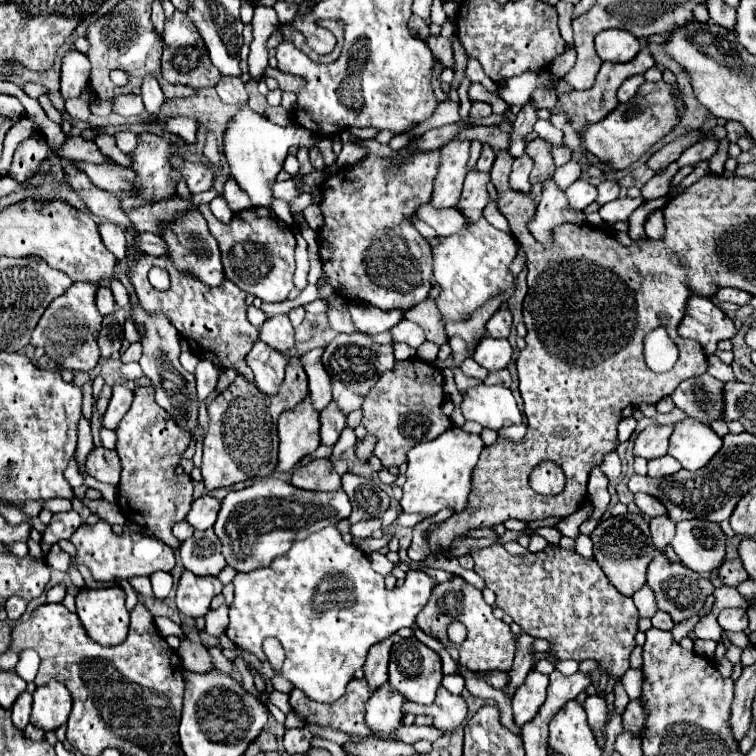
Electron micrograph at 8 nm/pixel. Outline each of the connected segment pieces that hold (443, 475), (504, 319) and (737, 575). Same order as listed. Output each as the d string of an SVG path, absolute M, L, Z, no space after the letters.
M449 428L447 432L443 432L439 438L431 440L431 442L423 442L417 444L415 448L409 450L407 454L407 482L403 484L403 498L401 498L401 508L407 514L427 514L433 516L443 508L451 508L453 512L463 512L467 508L469 502L469 494L471 494L471 476L473 476L473 468L479 460L481 450L485 448L483 440L477 434L467 434L461 428Z
M499 308L487 322L487 336L507 338L509 330L511 330L511 312L507 308Z
M733 558L733 560L725 560L721 564L721 568L717 570L717 578L727 584L727 586L739 586L741 582L745 582L749 576L741 564L739 558Z

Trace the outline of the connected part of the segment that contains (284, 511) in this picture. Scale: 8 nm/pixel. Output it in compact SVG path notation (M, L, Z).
M267 478L259 480L243 490L229 492L221 502L221 512L217 516L217 522L213 526L215 534L219 536L223 544L223 558L227 560L227 566L231 566L237 572L253 572L255 568L265 568L271 564L277 556L287 552L295 540L303 540L313 532L319 532L321 528L329 524L337 524L343 518L349 518L351 514L351 502L343 490L339 492L309 492L291 486L289 482Z

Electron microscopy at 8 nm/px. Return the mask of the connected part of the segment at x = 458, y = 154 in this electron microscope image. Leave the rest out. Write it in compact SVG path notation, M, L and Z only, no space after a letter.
M455 138L443 148L439 174L435 178L435 190L431 196L431 204L435 208L457 206L463 180L467 176L467 162L469 162L469 140Z

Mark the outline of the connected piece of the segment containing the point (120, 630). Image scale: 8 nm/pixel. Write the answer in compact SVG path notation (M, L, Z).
M83 588L77 598L77 616L97 644L117 646L129 632L129 612L125 608L125 592L113 588Z

